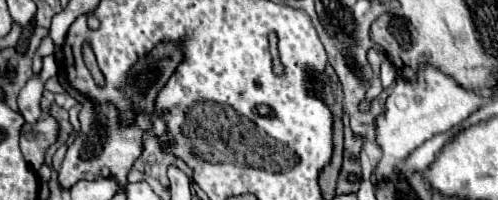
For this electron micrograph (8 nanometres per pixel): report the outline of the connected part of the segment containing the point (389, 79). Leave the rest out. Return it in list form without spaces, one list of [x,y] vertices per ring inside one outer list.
[[[389,58],[381,62],[381,82],[383,82],[383,88],[389,88],[395,82],[395,66]]]

